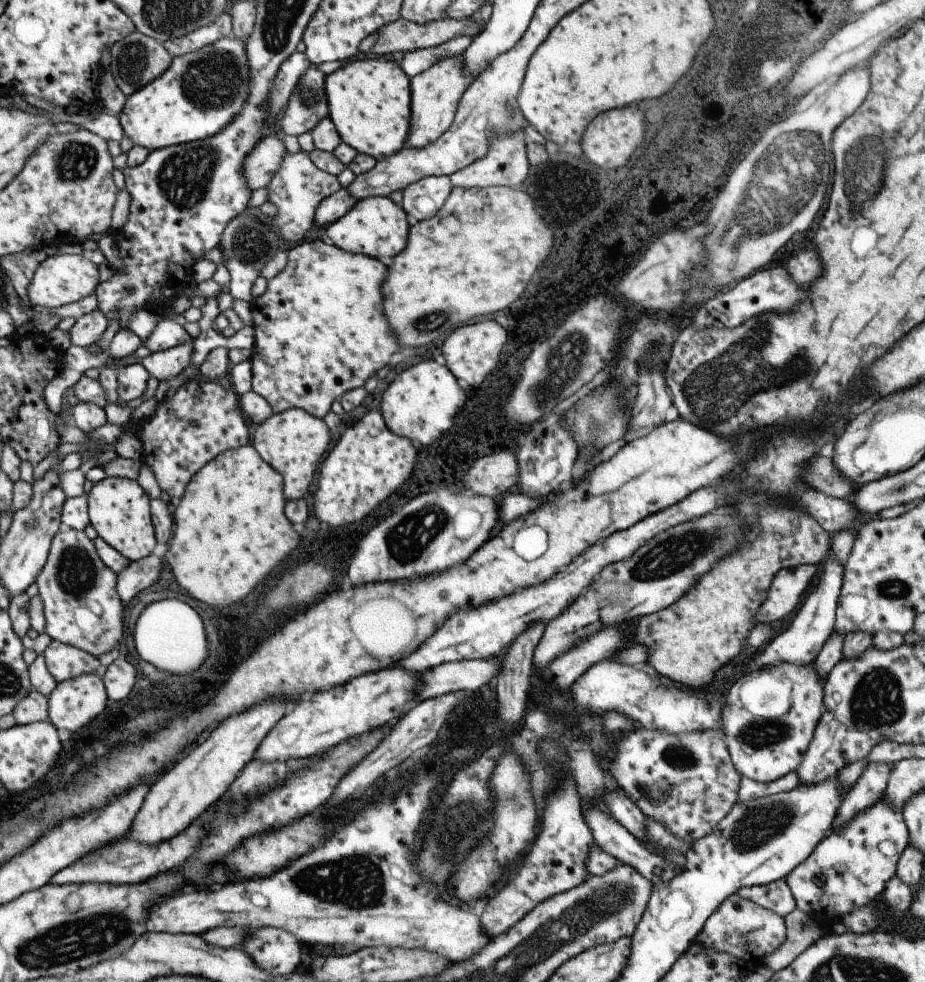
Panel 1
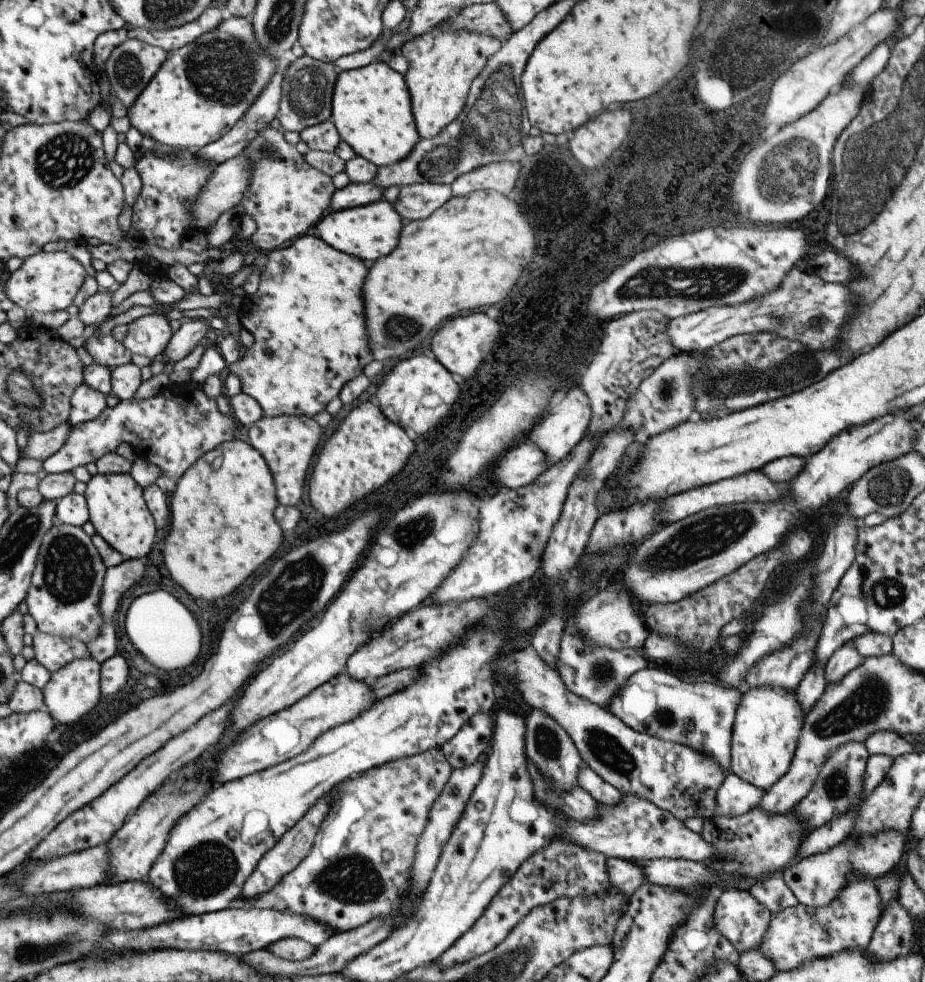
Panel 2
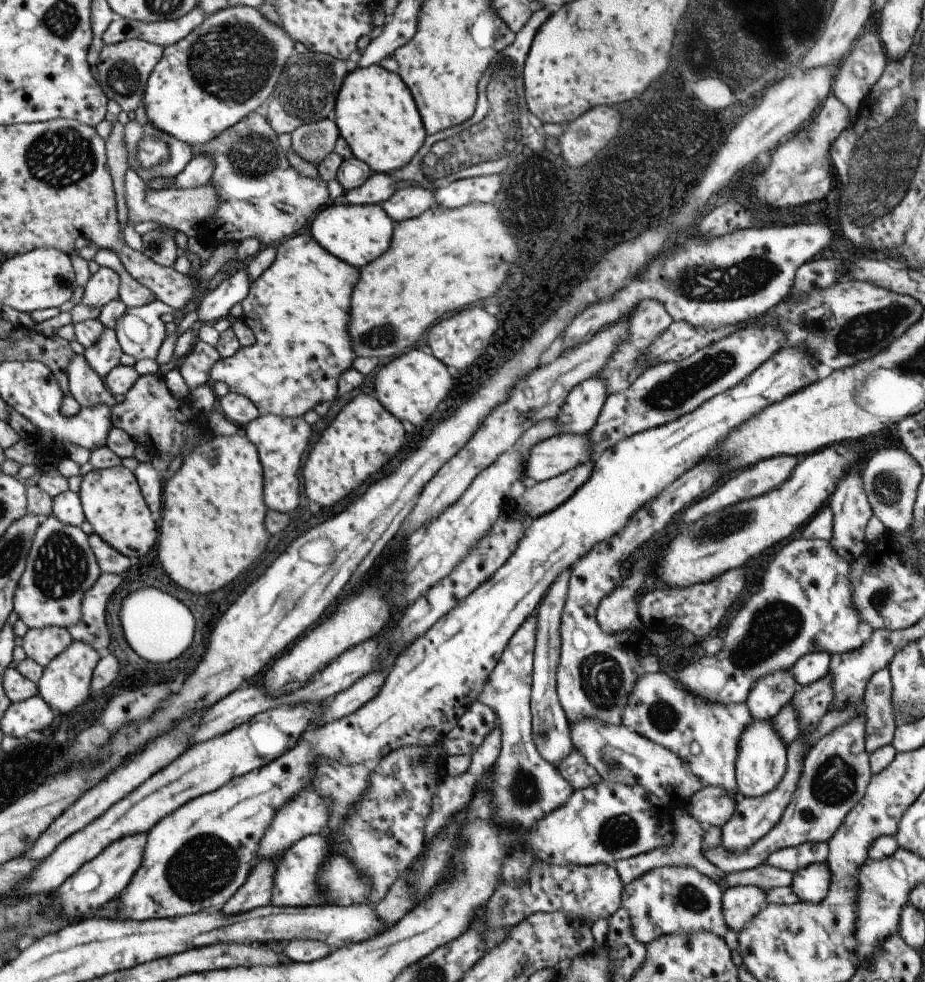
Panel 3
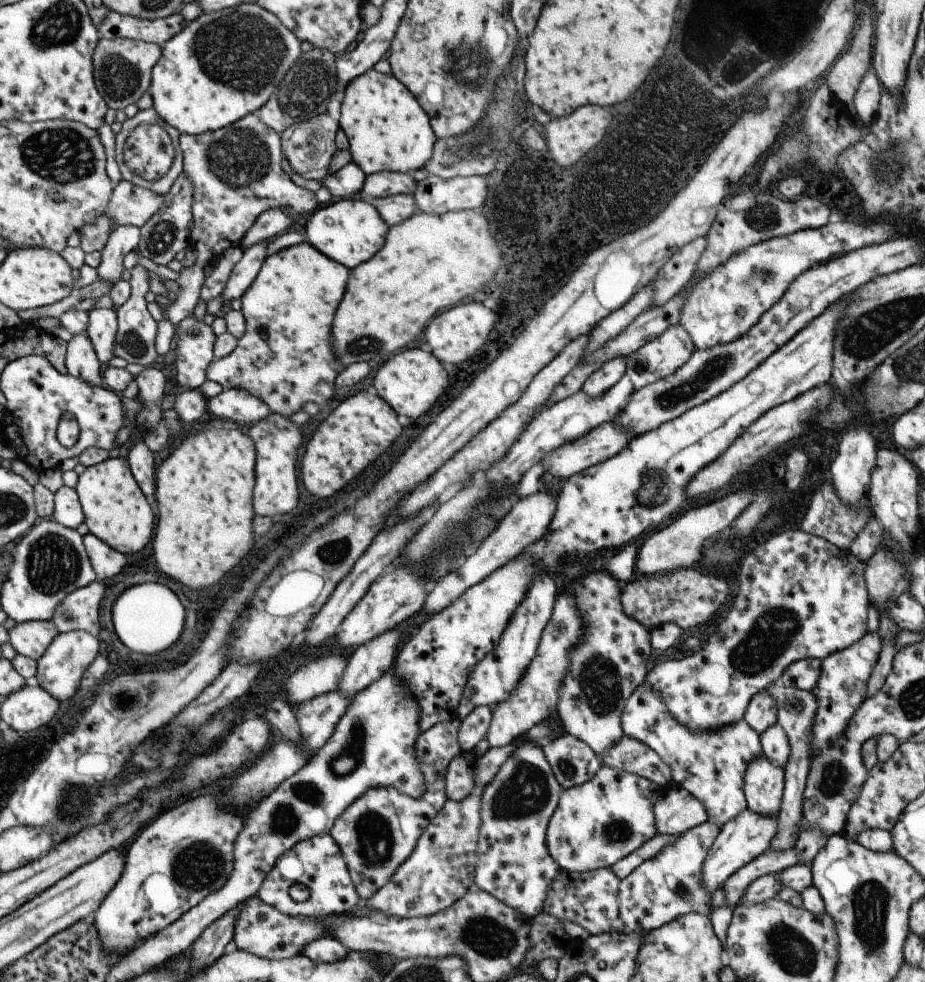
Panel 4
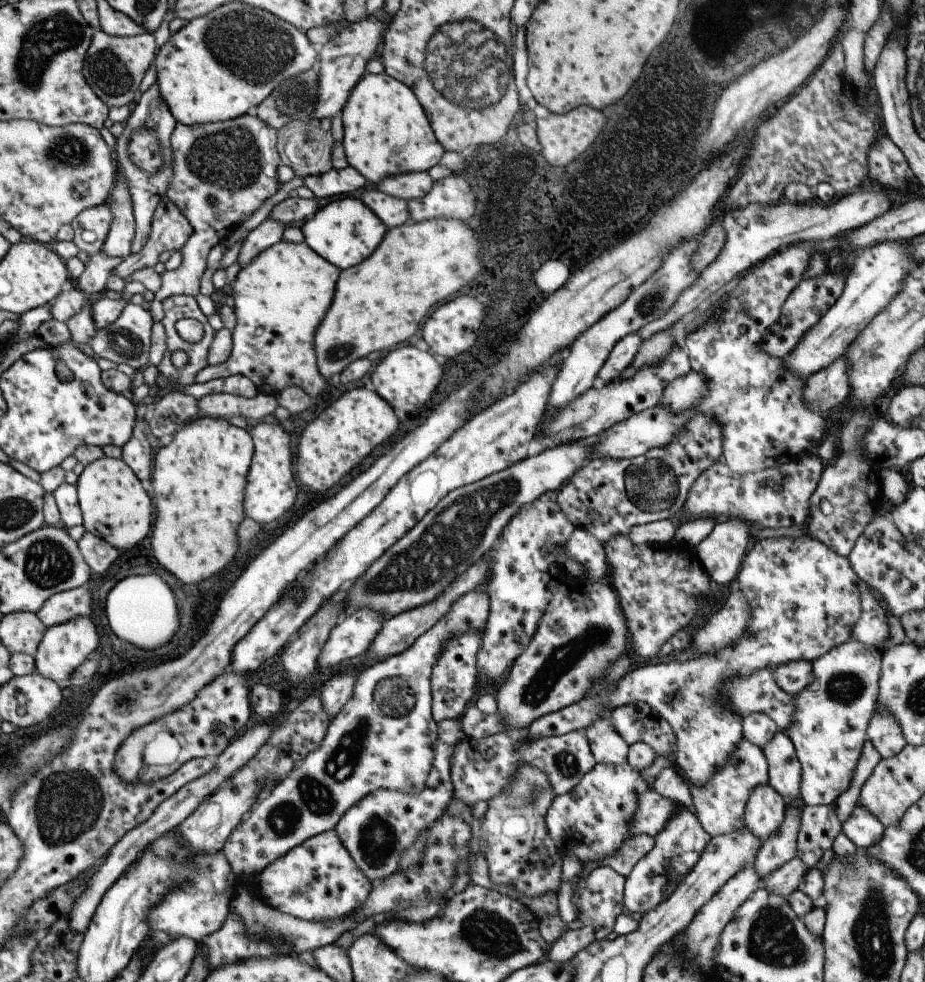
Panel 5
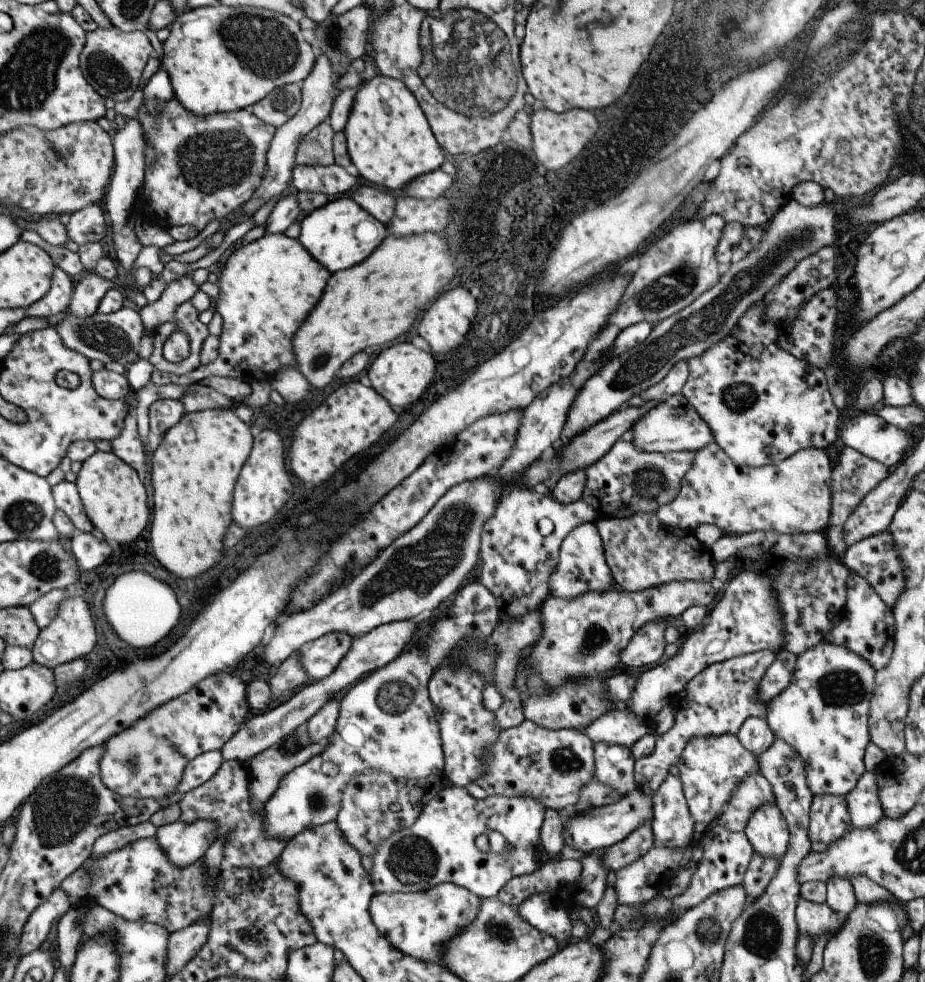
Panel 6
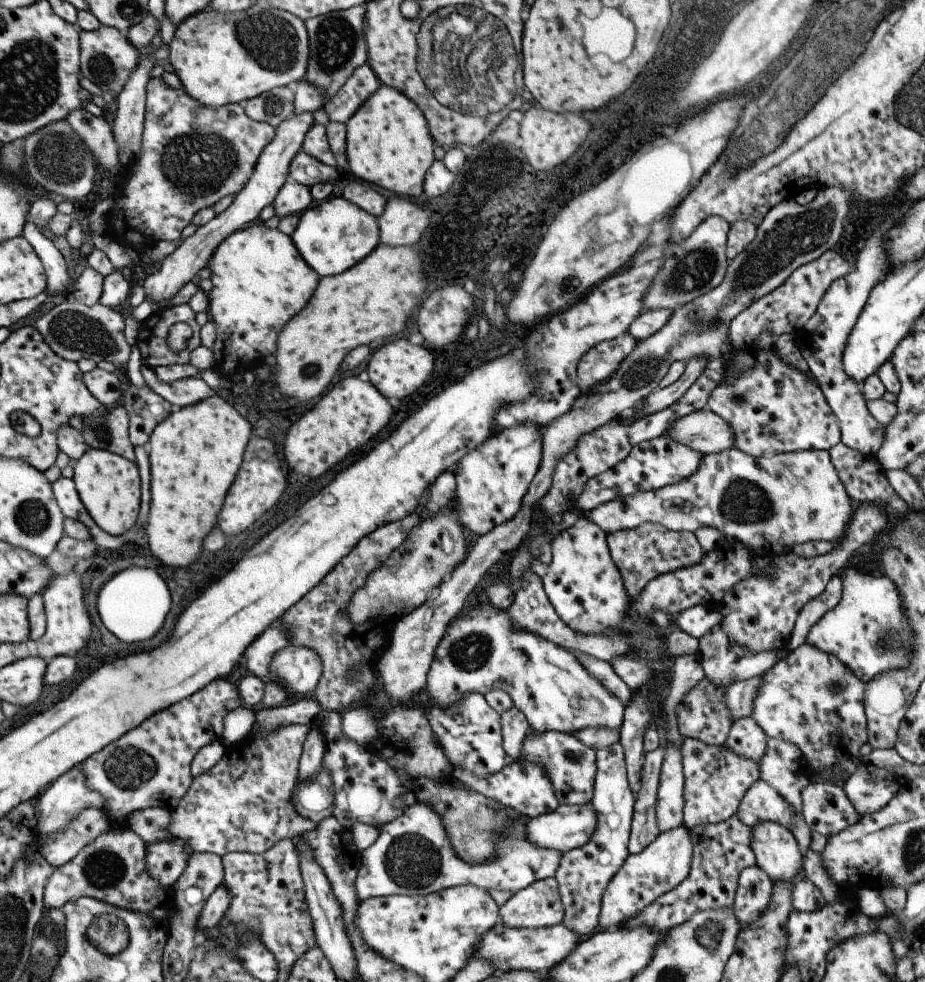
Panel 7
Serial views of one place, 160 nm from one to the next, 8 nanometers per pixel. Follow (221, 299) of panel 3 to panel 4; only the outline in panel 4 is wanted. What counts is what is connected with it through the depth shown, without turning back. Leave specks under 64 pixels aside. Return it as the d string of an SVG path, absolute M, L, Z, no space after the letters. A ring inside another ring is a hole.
M267 242L251 244L242 251L239 261L231 268L231 274L221 292L223 306L229 306L232 300L239 299L241 294L251 286L267 253Z

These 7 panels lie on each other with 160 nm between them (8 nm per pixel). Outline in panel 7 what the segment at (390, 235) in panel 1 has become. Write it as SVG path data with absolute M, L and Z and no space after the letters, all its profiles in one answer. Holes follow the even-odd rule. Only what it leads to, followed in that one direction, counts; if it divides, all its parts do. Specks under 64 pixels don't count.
M335 196L323 203L312 204L301 213L290 238L309 268L313 268L319 276L335 276L366 258L378 245L379 232L375 217L347 202L342 196Z

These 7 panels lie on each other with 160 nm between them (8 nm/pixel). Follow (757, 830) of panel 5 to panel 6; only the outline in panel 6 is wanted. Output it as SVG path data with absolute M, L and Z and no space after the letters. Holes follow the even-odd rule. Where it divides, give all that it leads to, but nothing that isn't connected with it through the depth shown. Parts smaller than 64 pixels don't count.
M759 806L747 820L743 832L754 853L763 858L780 860L787 850L788 829L776 806Z

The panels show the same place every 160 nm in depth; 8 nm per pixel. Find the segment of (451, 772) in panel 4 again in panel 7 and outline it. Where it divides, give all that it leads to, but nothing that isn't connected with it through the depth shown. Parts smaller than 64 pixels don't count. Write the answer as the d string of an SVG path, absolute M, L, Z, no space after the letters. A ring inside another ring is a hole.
M528 730L527 736L521 744L521 756L518 762L537 762L543 766L547 774L553 793L560 805L581 806L591 801L596 772L596 755L591 748L583 746L573 735L545 731L534 732Z

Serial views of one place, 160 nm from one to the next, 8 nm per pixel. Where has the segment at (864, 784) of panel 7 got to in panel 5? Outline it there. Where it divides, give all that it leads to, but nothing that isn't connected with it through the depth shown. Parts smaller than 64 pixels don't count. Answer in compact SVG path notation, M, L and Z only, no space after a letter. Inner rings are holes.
M855 805L841 828L857 850L865 850L879 842L884 826L870 812Z

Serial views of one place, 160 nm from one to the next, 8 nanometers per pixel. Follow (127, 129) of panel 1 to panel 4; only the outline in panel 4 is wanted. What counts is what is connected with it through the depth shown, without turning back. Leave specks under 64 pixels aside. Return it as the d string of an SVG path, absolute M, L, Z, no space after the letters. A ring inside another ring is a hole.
M242 3L201 13L195 20L185 23L179 34L163 44L161 57L150 73L148 91L153 101L152 108L178 134L197 136L203 132L221 129L247 114L257 112L301 55L301 41L295 34L284 28L273 14L256 3Z

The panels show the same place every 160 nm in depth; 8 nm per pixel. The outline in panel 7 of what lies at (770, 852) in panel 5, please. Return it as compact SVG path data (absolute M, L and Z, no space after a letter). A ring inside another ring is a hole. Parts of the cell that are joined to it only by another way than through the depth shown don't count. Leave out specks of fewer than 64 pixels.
M756 865L741 870L732 906L739 930L751 926L767 908L772 888L771 880Z

